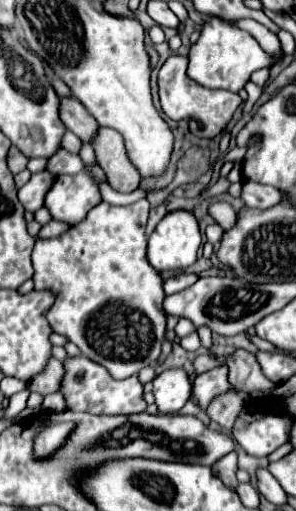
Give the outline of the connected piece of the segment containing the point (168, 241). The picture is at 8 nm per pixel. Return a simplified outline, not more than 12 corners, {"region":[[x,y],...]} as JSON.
{"region":[[168,213],[148,237],[158,271],[194,265],[200,231],[192,213]]}

